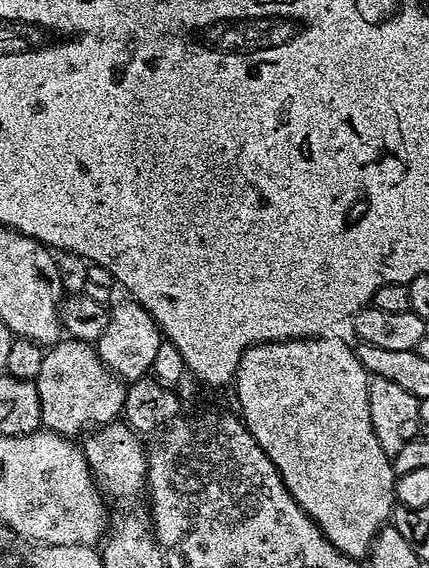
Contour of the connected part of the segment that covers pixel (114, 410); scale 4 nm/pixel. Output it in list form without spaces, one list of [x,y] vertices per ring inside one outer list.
[[[62,338],[58,343],[49,345],[40,362],[40,374],[36,377],[36,383],[40,394],[42,428],[61,436],[78,438],[78,435],[81,437],[103,424],[113,423],[126,407],[127,385],[102,365],[97,347],[94,344],[86,344],[82,340]]]

